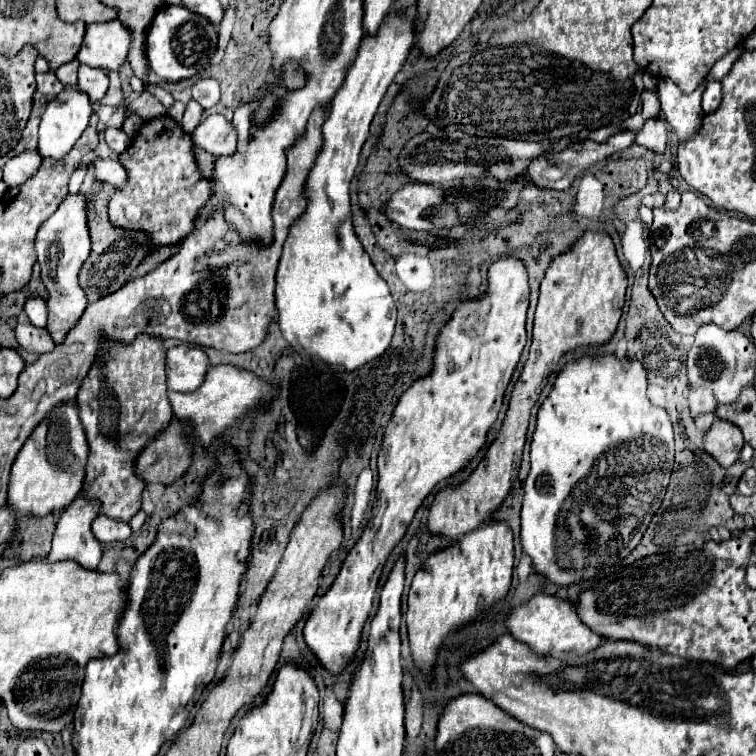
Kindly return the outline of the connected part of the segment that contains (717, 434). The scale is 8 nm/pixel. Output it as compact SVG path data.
M716 418L710 430L704 434L704 448L724 466L732 466L740 458L744 446L742 432L736 424Z

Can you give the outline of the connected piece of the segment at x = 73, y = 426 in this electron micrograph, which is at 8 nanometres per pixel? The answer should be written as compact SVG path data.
M76 400L58 404L52 410L52 416L42 420L42 424L32 430L32 436L24 442L24 448L16 456L10 474L8 504L12 504L14 510L30 512L34 516L44 516L48 512L66 508L84 486L88 452L90 448L78 416Z

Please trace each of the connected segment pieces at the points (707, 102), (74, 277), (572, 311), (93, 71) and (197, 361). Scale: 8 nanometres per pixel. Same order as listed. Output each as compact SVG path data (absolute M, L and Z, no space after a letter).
M720 80L706 82L704 94L702 94L702 110L706 114L712 112L712 110L716 110L716 106L720 104L720 100L722 100L722 84L720 84Z
M82 194L66 196L66 200L58 206L58 210L40 226L36 236L36 252L38 264L42 268L42 282L48 290L48 320L46 332L50 338L60 344L70 328L76 326L84 308L88 306L86 292L78 284L78 272L90 254L90 234L86 222L86 206L88 200Z
M602 230L584 232L574 246L552 260L540 284L530 356L520 372L518 384L514 384L502 428L472 474L462 484L442 488L436 494L428 516L428 530L434 536L460 538L464 532L478 528L492 512L500 508L510 492L512 480L518 476L530 410L544 388L544 380L558 364L558 358L562 358L568 350L604 344L614 334L622 316L626 286L626 272L616 256L614 242Z
M80 64L78 88L88 94L90 102L98 102L108 90L108 74L102 68L92 68L92 66Z
M174 346L166 350L168 390L194 392L208 370L208 356L198 346Z

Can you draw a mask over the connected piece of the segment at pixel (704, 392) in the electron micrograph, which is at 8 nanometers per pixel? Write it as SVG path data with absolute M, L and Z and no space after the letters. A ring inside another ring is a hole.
M692 388L688 394L688 400L690 400L692 416L702 414L702 412L712 412L716 406L716 400L712 392L708 392L708 388Z

